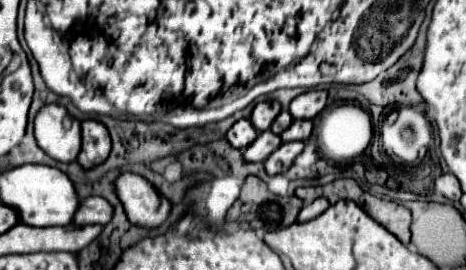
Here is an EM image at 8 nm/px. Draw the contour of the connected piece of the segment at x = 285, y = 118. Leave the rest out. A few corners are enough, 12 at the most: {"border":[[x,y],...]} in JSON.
{"border":[[289,111],[275,117],[271,131],[279,135],[293,121]]}

